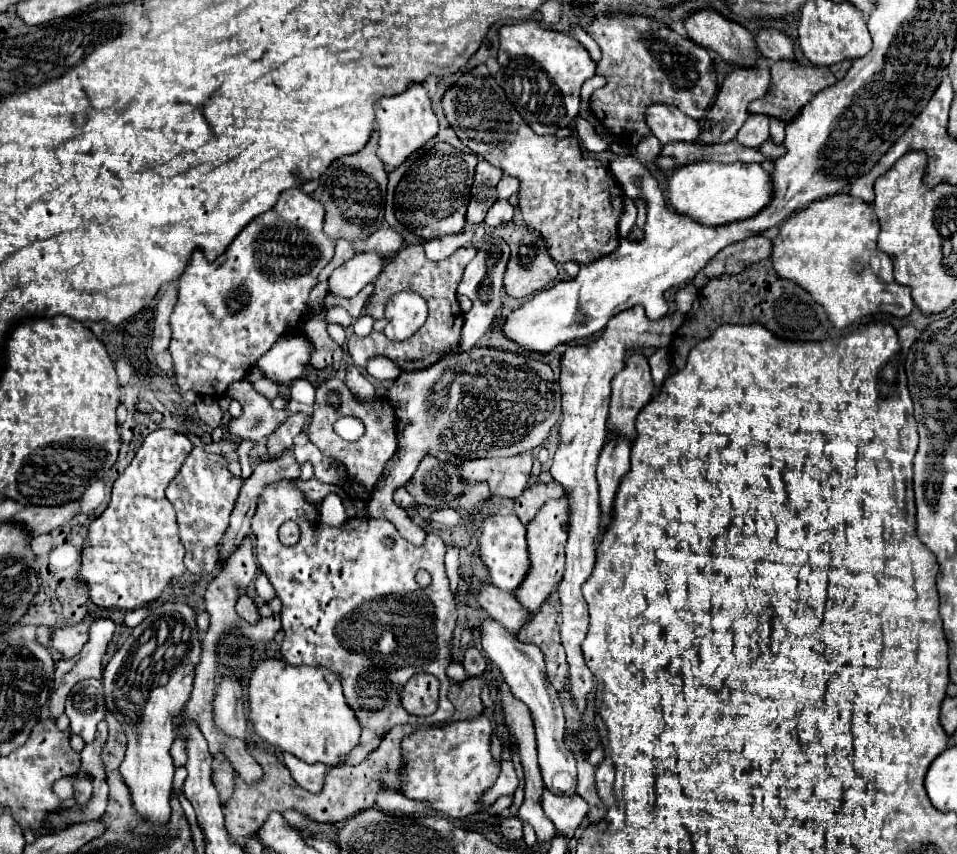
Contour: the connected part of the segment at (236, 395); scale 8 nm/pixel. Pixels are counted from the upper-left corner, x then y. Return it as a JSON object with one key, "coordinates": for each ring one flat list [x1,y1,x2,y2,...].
{"coordinates":[[238,381,238,383,232,383,230,385,230,389,228,389,228,393,230,393,230,397,232,399,236,399,240,405,242,405,242,409,246,409,248,411,248,415,256,415,256,417,264,417,264,421,262,421,262,429,264,431,256,431,254,433,254,441,264,441,274,429,276,429,276,425,278,425,278,421,276,421,276,411,272,409,272,403,264,397,264,395,260,395,254,387,252,387,252,383,250,381]]}

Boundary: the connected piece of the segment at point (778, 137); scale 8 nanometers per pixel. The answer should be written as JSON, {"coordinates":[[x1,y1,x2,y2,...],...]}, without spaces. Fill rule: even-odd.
{"coordinates":[[770,117,770,139,776,144,782,144,785,138,786,123,774,117]]}

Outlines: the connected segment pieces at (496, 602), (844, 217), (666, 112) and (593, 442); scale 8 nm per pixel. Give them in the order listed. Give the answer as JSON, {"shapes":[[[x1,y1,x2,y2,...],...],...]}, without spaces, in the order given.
{"shapes":[[[482,585,476,597,482,609,492,619,496,619,504,629,508,629,512,635,518,635,522,625,530,617,528,609,524,609,524,605,520,605,512,593,504,593,502,589,496,589,494,585]],[[840,193,788,217,780,225,778,237,772,239,770,259,778,277,810,293,824,307,828,321,836,329,844,329,874,313,888,313,898,319,908,317,914,309,910,289,894,281,892,259,876,249,876,237,878,217,872,205]],[[652,105,646,111,646,121,660,145,694,141,700,135,700,125,672,105]],[[636,305,632,309,626,309,624,313,618,313,616,317,612,317,606,325,604,337,586,343,586,345,574,345,568,347,562,361,560,361,560,393,562,393,562,425,560,425,560,445,558,451,554,455,552,467,550,467,550,475,562,483,564,491,570,497,570,527,568,527,568,543,566,543,566,571,564,571,564,579,558,585,558,595,560,595,560,617,562,617,562,625,560,625,560,637,562,637,562,645,566,649,568,655,568,691,572,693,572,699,580,711,580,715,584,713,586,707,586,697,594,687,594,675,590,673,590,669,584,663,584,655,582,655,582,641,586,637,586,629,588,629,588,607,586,601,582,597,582,583,592,575,594,563,596,563,596,541,600,535,600,507,598,507,598,483,596,483,596,463,598,463,598,455,604,447,606,441,606,419,608,419,608,405,610,405,610,381,614,379,614,375,624,369,624,361,626,361,626,353,632,349,642,349,642,347,668,347,672,341,672,335,676,333,676,329,682,325,684,315,680,315,678,311,672,315,666,315,658,321,650,321,644,313,644,307]]]}

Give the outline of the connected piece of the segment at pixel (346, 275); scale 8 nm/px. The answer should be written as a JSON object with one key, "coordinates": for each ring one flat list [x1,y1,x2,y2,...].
{"coordinates":[[356,253,330,277,328,295,354,297,362,287,374,283,384,269,384,257,380,253]]}

